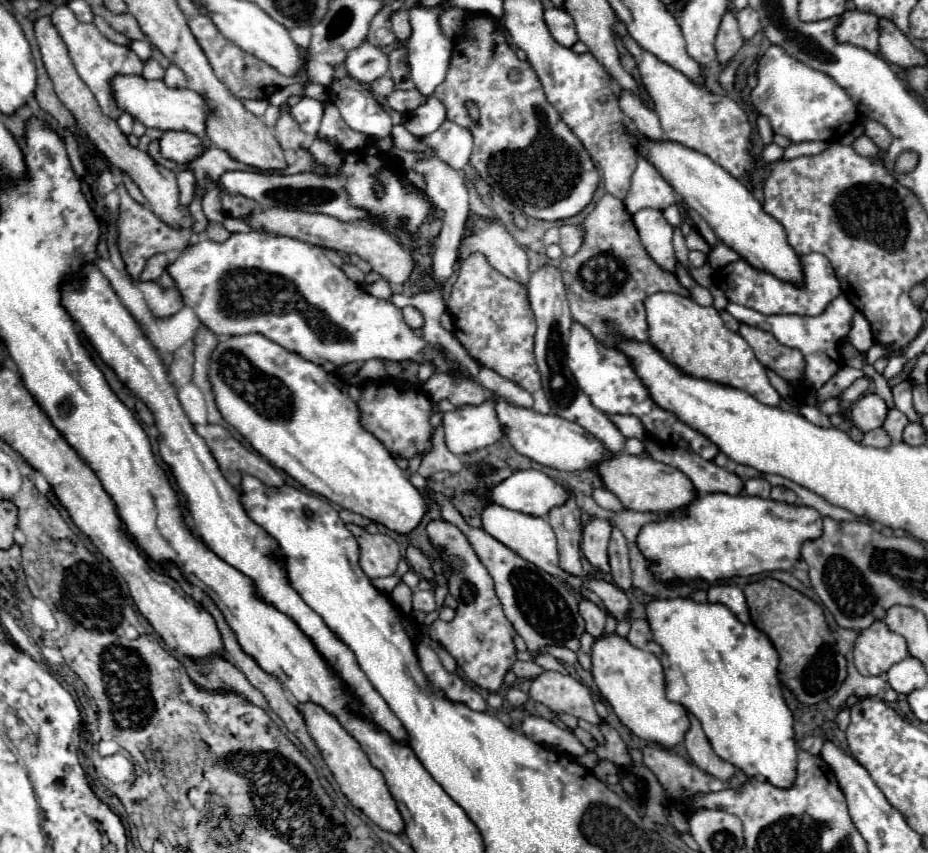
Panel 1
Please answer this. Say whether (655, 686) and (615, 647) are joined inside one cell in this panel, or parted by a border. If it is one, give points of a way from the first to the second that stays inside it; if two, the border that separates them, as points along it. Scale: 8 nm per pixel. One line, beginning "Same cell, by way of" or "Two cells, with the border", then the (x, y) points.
Same cell, by way of (654, 687), (618, 660)

